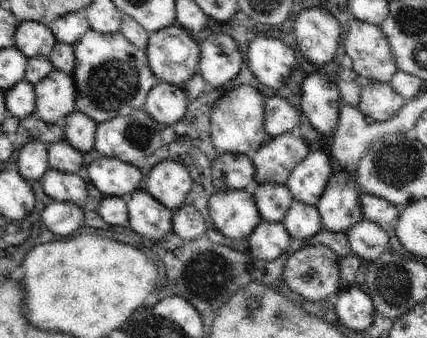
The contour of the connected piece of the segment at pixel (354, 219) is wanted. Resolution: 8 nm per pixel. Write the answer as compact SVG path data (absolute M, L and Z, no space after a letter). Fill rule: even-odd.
M335 166L316 205L322 217L323 228L332 233L340 233L347 232L360 223L364 219L360 195L362 191L356 186L356 179Z

